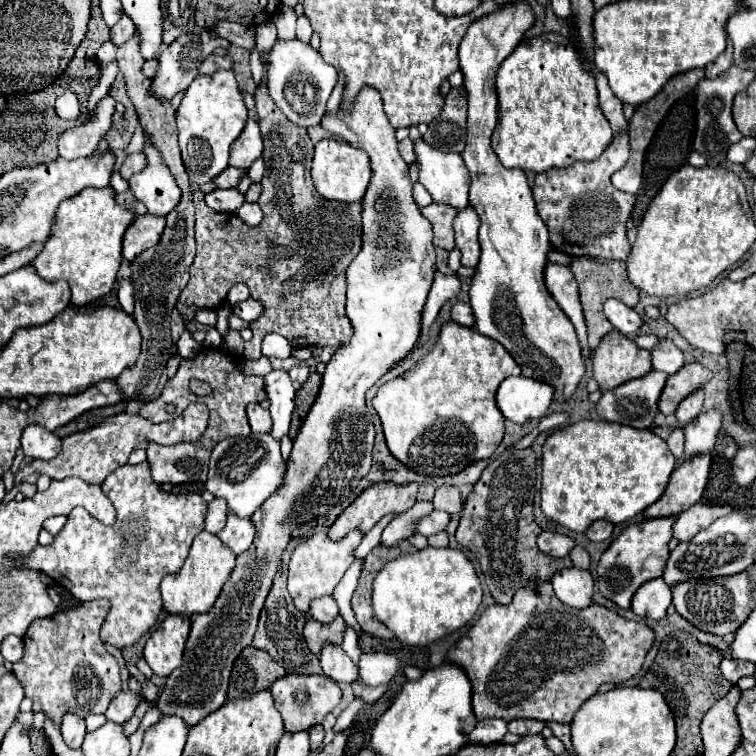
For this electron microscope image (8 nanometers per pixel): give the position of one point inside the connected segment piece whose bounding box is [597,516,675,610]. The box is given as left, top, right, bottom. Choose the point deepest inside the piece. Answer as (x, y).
(638, 554)

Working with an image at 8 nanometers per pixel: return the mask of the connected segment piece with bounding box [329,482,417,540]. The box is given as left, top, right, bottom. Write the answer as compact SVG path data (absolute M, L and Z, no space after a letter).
M381 482L373 484L371 488L365 488L353 502L347 506L333 526L329 528L331 540L341 540L349 530L361 528L363 532L369 532L385 514L389 512L405 512L415 504L417 484L393 484L393 482Z

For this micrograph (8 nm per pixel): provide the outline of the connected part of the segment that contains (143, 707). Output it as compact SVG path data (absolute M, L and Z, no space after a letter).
M145 702L145 704L139 704L139 706L135 708L133 716L131 716L127 722L123 722L123 732L125 732L127 736L131 736L131 734L137 730L137 726L139 726L139 722L141 722L143 714L145 714L145 712L147 712L147 708L151 708L151 706L155 706L155 702Z

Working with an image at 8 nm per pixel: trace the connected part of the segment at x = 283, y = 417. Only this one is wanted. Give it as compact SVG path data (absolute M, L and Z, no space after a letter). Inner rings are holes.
M273 370L265 376L265 390L267 398L271 400L269 412L273 418L271 436L275 440L283 440L283 436L289 434L289 422L295 408L295 390L291 386L291 378L283 370Z

